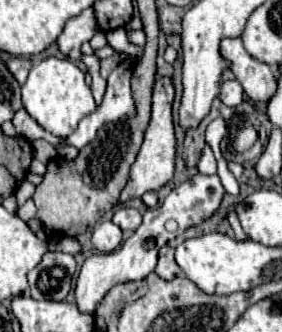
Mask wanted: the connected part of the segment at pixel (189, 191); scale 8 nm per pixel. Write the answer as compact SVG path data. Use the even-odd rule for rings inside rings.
M198 173L198 175L190 177L186 183L182 183L180 187L176 187L160 207L148 209L144 213L142 225L130 235L130 239L126 239L120 245L120 249L116 249L112 253L90 255L84 261L76 287L74 287L74 301L76 301L78 311L94 315L94 309L98 309L98 305L102 303L102 297L106 297L106 293L114 285L120 285L126 281L140 281L148 273L152 273L156 267L156 261L158 261L160 247L164 247L170 239L176 239L190 225L198 225L204 219L208 219L218 209L222 197L224 197L224 189L222 189L220 177Z

